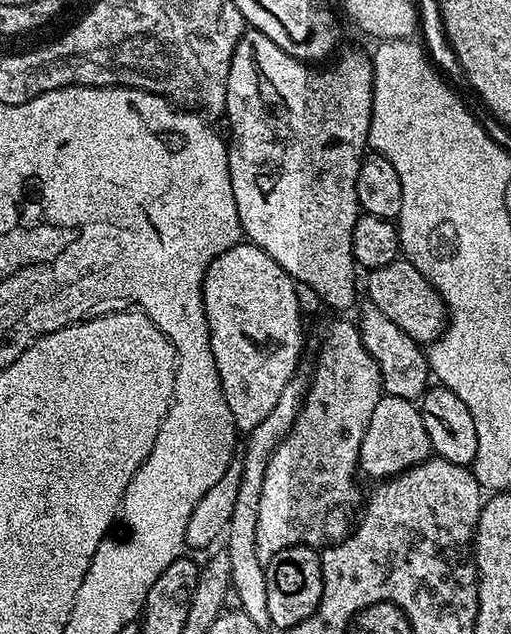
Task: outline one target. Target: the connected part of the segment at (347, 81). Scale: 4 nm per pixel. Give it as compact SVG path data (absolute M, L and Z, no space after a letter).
M253 28L247 29L242 39L236 44L236 52L232 52L224 111L224 118L230 121L230 134L228 133L226 148L228 172L232 176L232 196L236 196L236 212L240 216L243 235L264 252L268 252L268 256L272 256L272 260L276 260L276 264L280 264L280 268L284 268L284 272L288 272L295 282L308 284L313 291L318 292L323 307L331 306L334 310L346 310L354 302L356 263L353 256L352 238L353 228L360 215L356 196L356 176L362 167L363 158L368 153L372 104L374 103L374 64L371 55L361 54L358 50L344 50L333 59L335 62L331 70L322 70L326 68L315 68L313 65L301 62L299 58L288 56L288 52L284 52L284 48L268 40L264 32Z

